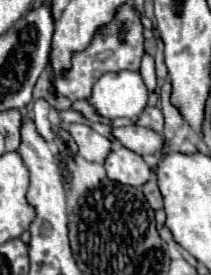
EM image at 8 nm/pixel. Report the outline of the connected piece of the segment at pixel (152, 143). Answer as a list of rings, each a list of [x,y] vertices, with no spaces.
[[[129,125],[129,127],[113,127],[113,137],[127,149],[135,151],[137,155],[153,155],[165,149],[163,137],[151,129]]]

